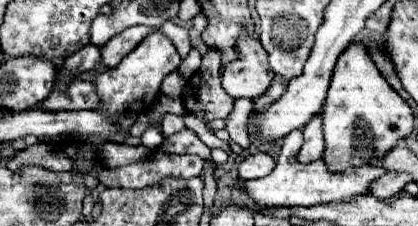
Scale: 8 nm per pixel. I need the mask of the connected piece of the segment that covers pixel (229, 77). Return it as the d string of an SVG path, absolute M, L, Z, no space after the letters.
M243 29L237 39L235 51L237 59L227 63L221 71L223 89L233 99L255 99L257 95L263 95L263 91L271 85L275 73L267 63L267 55L257 31L253 29L249 33L247 29Z

